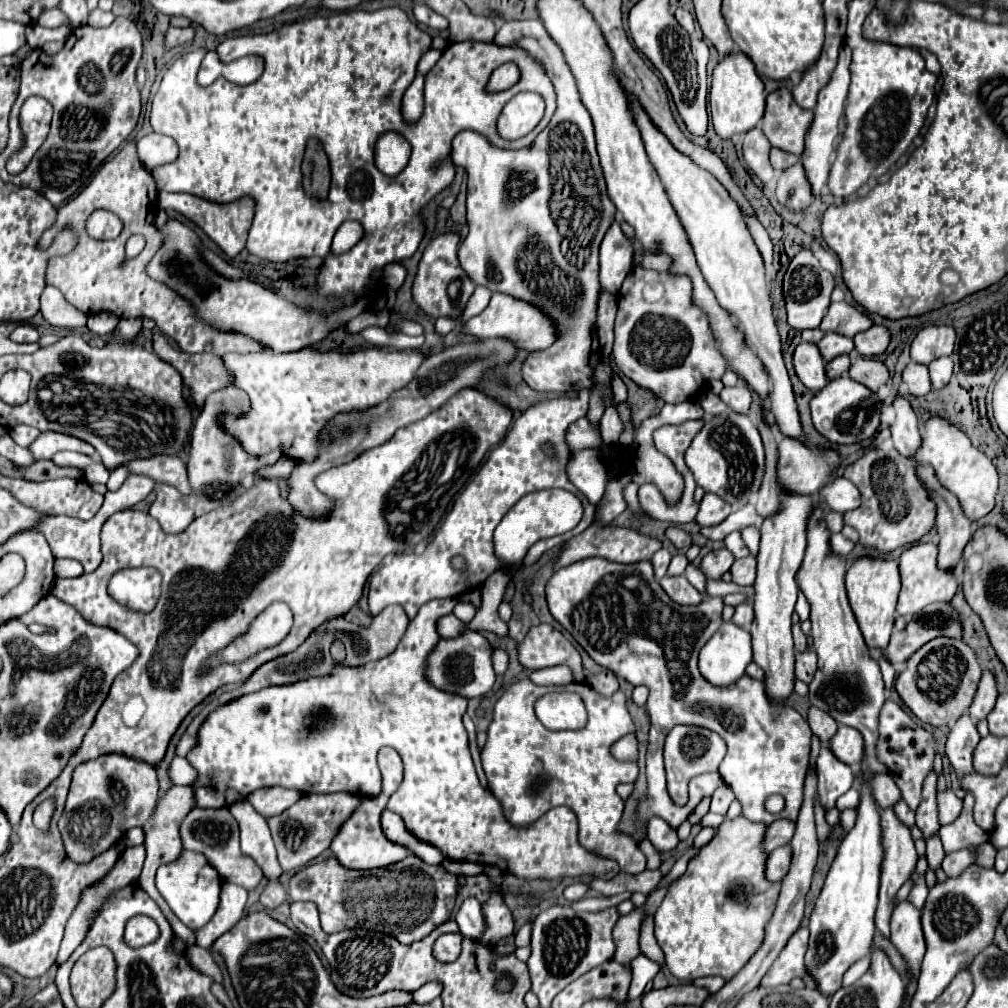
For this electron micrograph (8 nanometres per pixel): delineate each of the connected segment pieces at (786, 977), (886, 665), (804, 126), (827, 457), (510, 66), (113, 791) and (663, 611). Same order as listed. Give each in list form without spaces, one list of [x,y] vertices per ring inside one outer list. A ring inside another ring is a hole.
[[[800,927],[788,941],[788,945],[782,949],[778,959],[772,963],[768,973],[762,977],[762,987],[778,987],[784,983],[790,983],[794,977],[800,977],[808,989],[818,989],[814,985],[814,977],[806,973],[804,955],[808,949],[808,929]]]
[[[884,657],[880,658],[879,666],[881,669],[885,687],[887,690],[890,690],[893,687],[895,679],[896,679],[895,669],[893,665],[889,663],[889,661],[884,659]]]
[[[782,87],[766,97],[766,113],[762,117],[760,129],[764,131],[772,147],[802,157],[806,133],[812,119],[814,113],[808,109],[800,109],[794,103],[792,93]]]
[[[784,437],[778,443],[778,481],[784,489],[798,495],[816,495],[822,489],[822,485],[826,485],[832,479],[840,463],[842,463],[840,453],[832,449],[820,449],[820,447],[814,449],[812,445],[792,437]]]
[[[508,62],[495,69],[490,78],[492,79],[488,83],[488,89],[502,91],[502,89],[509,89],[518,82],[520,71],[515,63]]]
[[[110,753],[78,765],[72,775],[72,787],[66,801],[66,809],[58,821],[68,855],[74,861],[86,863],[94,855],[108,849],[126,833],[126,829],[138,827],[142,809],[150,805],[150,801],[154,801],[156,795],[158,795],[156,771],[146,761]]]
[[[584,559],[562,567],[552,575],[546,583],[546,599],[552,617],[566,629],[570,635],[588,651],[588,655],[602,667],[614,671],[618,677],[626,679],[632,685],[646,685],[650,689],[646,709],[650,713],[650,739],[648,739],[648,753],[646,753],[646,775],[648,775],[648,793],[642,803],[642,815],[648,819],[654,813],[662,819],[668,819],[670,825],[676,829],[686,817],[694,811],[694,807],[706,796],[712,795],[723,783],[726,783],[734,795],[742,803],[742,813],[752,821],[772,823],[780,817],[788,817],[796,821],[800,805],[802,805],[802,787],[808,767],[808,753],[810,753],[810,737],[812,731],[808,723],[788,705],[772,705],[766,699],[764,683],[756,681],[748,675],[740,677],[730,687],[712,687],[708,681],[702,679],[698,673],[698,651],[706,645],[712,633],[724,623],[722,621],[722,599],[720,597],[706,597],[700,605],[684,607],[674,603],[664,589],[656,583],[654,570],[649,560],[634,563],[634,565],[620,565],[610,563],[608,559]],[[676,725],[700,725],[710,731],[722,735],[728,743],[728,753],[720,765],[720,774],[706,773],[696,776],[690,781],[688,789],[688,803],[676,805],[670,801],[666,789],[666,773],[662,763],[662,747],[668,731]],[[770,795],[782,795],[786,807],[782,813],[768,813],[764,803]]]

